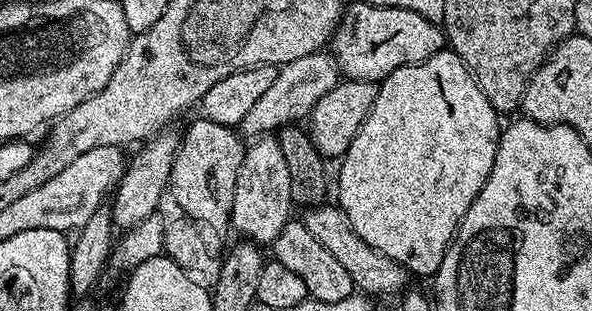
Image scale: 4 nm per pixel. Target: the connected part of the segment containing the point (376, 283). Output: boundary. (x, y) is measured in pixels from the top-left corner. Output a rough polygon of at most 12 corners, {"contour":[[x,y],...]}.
{"contour":[[336,203],[306,208],[307,231],[362,294],[406,288],[406,266],[363,243]]}

